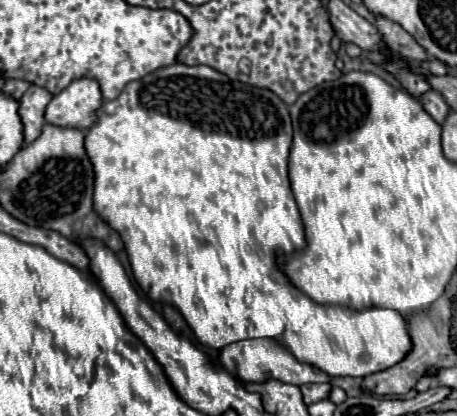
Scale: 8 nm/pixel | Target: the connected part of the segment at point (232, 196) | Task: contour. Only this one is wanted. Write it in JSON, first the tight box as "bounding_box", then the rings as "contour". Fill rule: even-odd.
{"bounding_box":[84,64,410,376],"contour":[[[172,64],[166,68],[160,68],[136,82],[130,82],[122,94],[112,102],[102,102],[102,106],[96,110],[96,122],[88,128],[84,138],[86,154],[94,166],[94,196],[92,206],[96,214],[116,230],[124,242],[134,280],[142,288],[150,300],[168,302],[176,306],[190,328],[196,334],[196,340],[204,348],[220,350],[226,344],[246,340],[246,338],[274,338],[282,340],[286,348],[306,364],[312,364],[320,370],[324,370],[330,376],[368,376],[380,370],[386,370],[388,366],[394,366],[400,362],[408,350],[410,350],[410,336],[406,332],[406,322],[396,310],[384,310],[384,308],[370,308],[370,310],[350,310],[346,306],[330,306],[330,304],[318,304],[304,292],[300,292],[296,286],[290,284],[290,280],[278,270],[276,264],[276,250],[282,252],[294,252],[306,246],[304,240],[304,226],[300,220],[300,212],[296,206],[296,200],[290,190],[288,182],[288,154],[292,146],[292,122],[288,114],[288,106],[270,90],[254,88],[250,84],[238,82],[228,78],[226,74],[220,74],[218,70],[210,66],[186,66],[186,64]]]}

